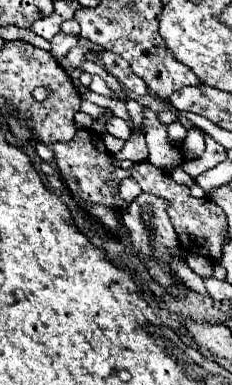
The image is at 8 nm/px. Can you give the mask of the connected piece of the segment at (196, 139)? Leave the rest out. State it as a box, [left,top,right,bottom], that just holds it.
[186,130,204,154]

